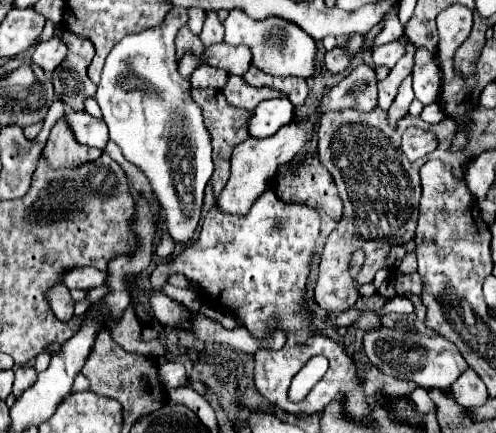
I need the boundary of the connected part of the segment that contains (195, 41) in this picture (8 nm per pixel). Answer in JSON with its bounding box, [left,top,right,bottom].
[175,26,205,58]

